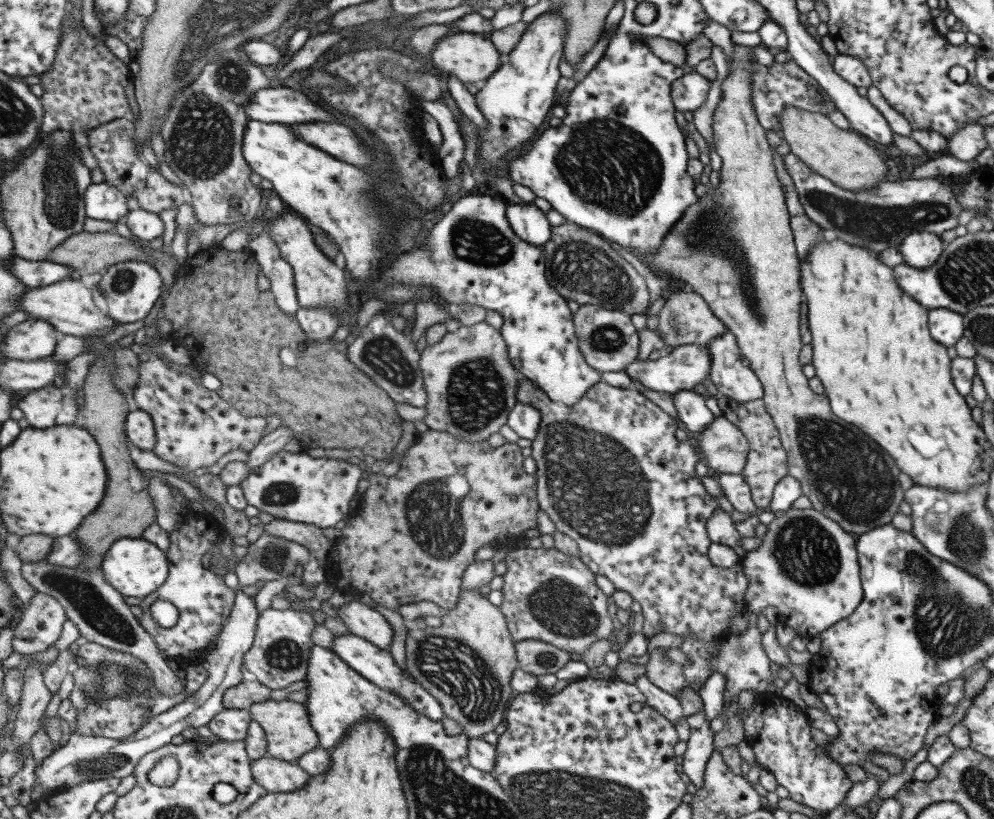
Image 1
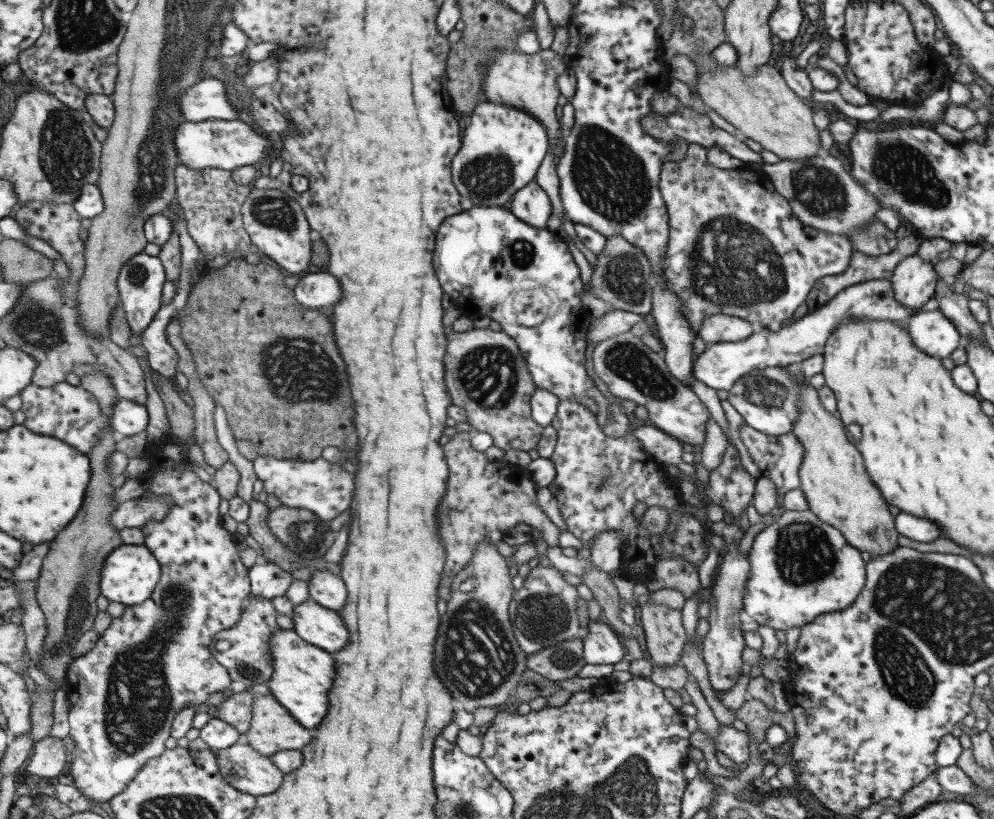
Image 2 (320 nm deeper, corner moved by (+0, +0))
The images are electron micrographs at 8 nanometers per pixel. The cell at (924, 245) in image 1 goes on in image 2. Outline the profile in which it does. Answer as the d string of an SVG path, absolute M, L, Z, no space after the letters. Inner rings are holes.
M917 254L901 259L889 278L894 299L916 310L928 307L937 279L933 265L923 262Z

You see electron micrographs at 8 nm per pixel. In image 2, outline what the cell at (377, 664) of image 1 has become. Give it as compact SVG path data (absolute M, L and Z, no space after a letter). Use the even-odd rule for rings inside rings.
M316 601L295 605L294 630L310 644L335 654L351 642L351 633L339 613Z

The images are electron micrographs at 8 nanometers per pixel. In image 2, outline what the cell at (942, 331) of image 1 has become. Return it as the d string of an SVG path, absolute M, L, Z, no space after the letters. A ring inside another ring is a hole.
M934 307L913 313L904 324L911 342L937 359L947 358L961 345L955 325Z

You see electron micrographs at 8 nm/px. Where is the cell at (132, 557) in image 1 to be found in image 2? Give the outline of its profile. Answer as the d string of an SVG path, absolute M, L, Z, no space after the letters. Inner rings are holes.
M123 544L106 558L100 584L102 594L109 601L121 603L125 607L144 604L152 599L154 590L162 579L162 567L147 545Z

